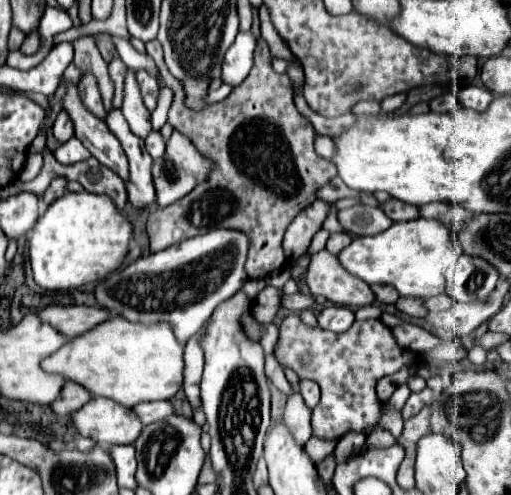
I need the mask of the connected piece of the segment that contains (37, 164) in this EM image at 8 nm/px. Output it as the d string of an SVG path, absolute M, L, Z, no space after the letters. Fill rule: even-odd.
M29 153L21 173L19 173L19 179L35 179L41 171L41 165L43 165L43 157L41 153Z

